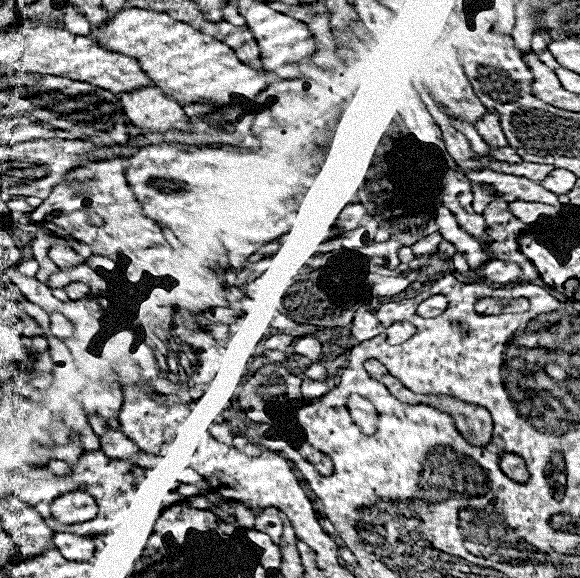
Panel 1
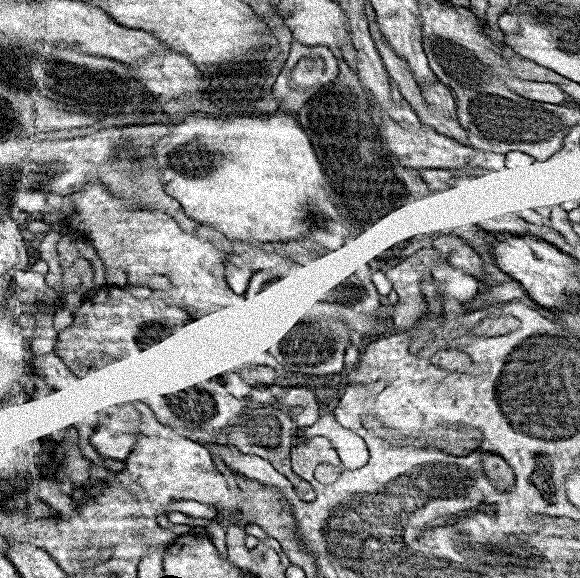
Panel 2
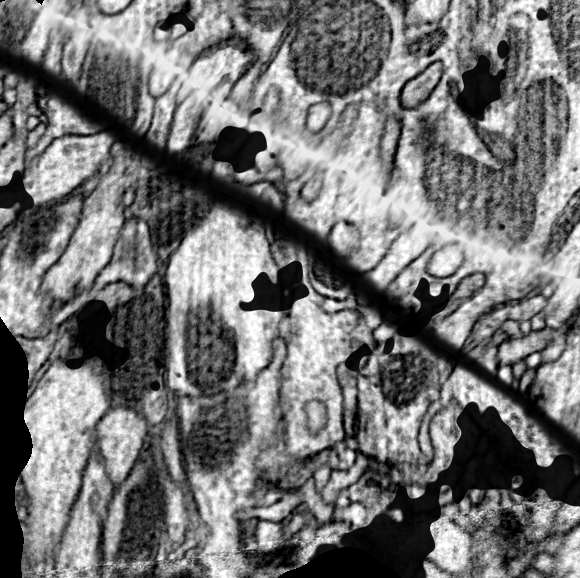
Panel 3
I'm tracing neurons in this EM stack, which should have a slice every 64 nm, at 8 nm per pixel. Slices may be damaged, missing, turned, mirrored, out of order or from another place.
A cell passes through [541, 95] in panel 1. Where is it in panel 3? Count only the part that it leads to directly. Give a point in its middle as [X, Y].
[76, 48]

